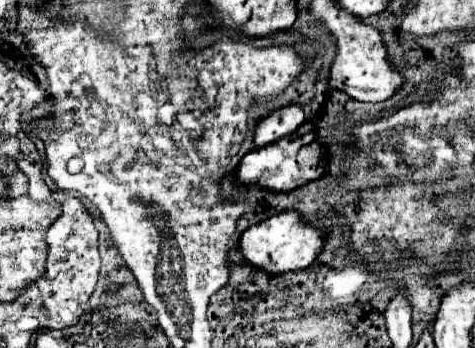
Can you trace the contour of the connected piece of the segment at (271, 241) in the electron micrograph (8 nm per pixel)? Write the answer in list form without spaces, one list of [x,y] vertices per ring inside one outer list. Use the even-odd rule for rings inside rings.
[[[283,212],[279,216],[271,216],[247,228],[239,238],[239,250],[251,268],[261,270],[269,276],[277,276],[291,270],[307,268],[323,250],[323,238],[321,238],[321,230],[303,224],[299,214]]]

